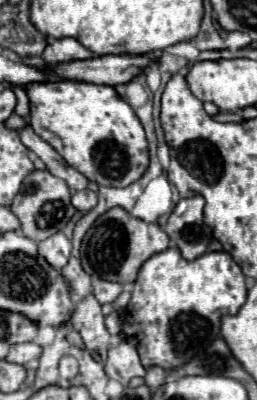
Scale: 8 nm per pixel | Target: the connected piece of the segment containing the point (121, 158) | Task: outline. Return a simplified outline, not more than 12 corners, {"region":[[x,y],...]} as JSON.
{"region":[[24,86],[30,126],[68,166],[124,188],[148,168],[112,86]]}

